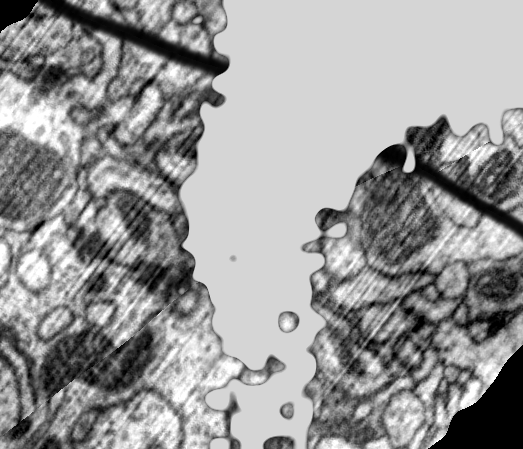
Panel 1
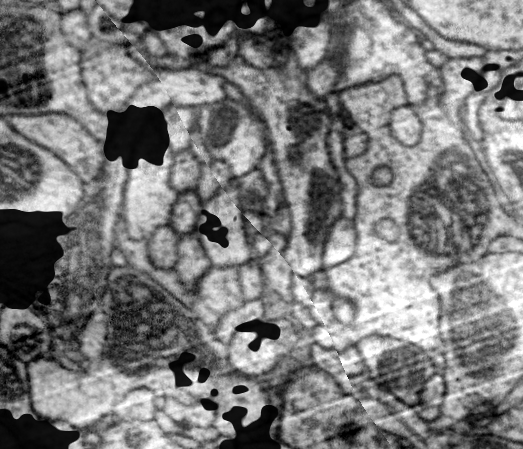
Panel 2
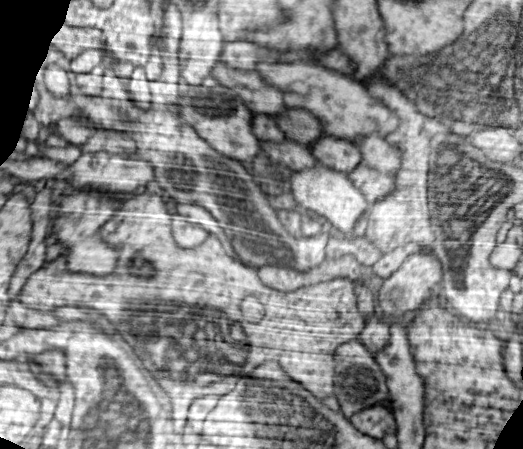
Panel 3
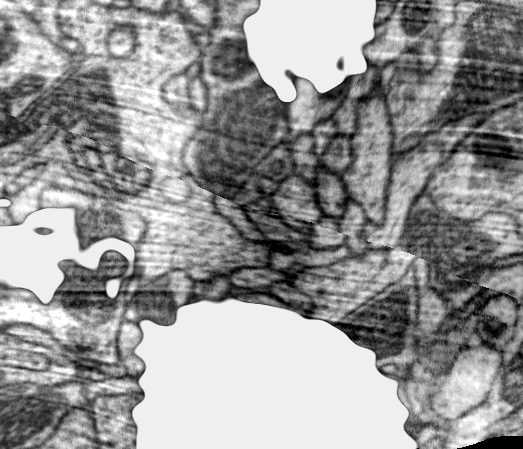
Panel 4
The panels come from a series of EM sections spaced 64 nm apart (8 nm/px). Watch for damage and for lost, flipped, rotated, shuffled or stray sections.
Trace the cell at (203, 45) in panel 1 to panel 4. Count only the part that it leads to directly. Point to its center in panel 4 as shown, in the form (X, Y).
(446, 4)

